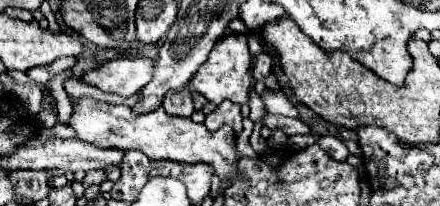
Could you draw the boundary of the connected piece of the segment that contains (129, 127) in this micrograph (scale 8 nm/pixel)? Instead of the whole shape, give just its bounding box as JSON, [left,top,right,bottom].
[71,98,245,180]

